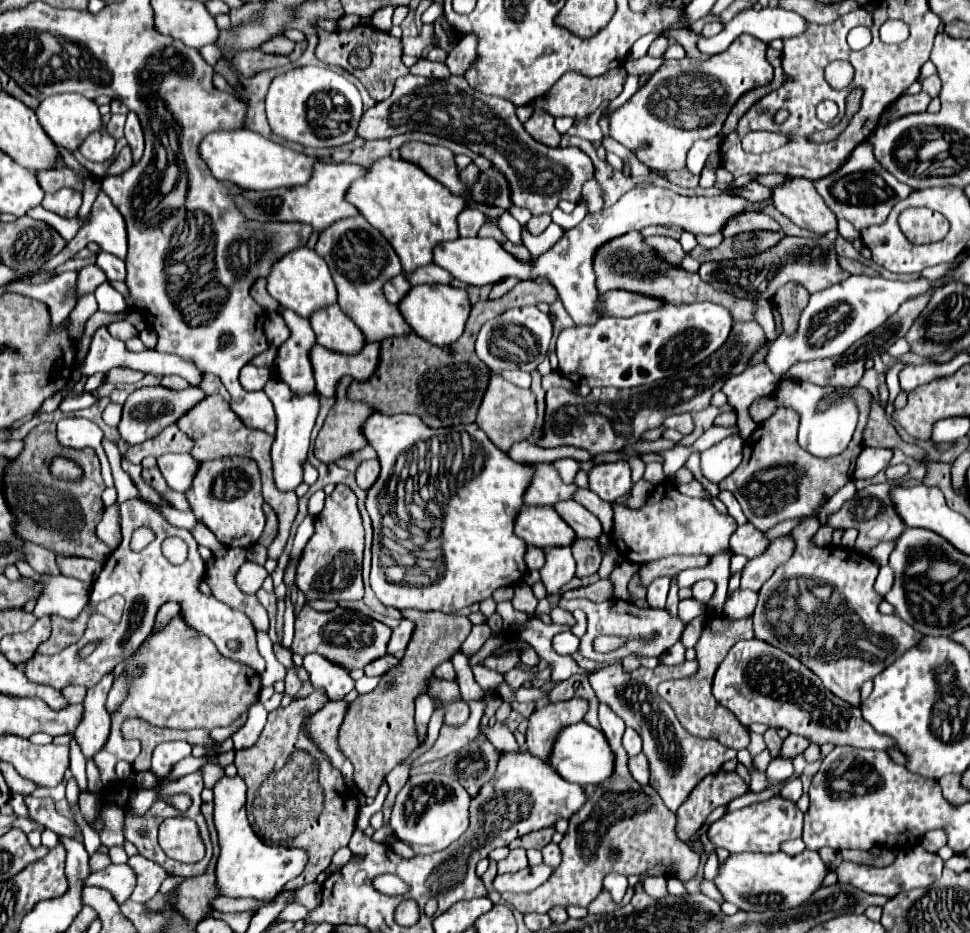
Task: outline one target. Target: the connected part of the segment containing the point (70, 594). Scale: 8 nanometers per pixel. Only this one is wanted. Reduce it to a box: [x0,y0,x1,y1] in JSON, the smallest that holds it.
[30,573,90,621]

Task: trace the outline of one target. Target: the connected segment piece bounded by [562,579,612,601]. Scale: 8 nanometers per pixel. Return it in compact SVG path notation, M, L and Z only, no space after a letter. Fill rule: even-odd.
M604 579L604 581L600 581L600 583L588 585L588 587L580 587L580 589L566 591L562 597L566 597L566 599L586 597L586 599L590 599L590 601L604 601L606 597L608 597L608 599L612 597L612 583L610 583L608 579Z

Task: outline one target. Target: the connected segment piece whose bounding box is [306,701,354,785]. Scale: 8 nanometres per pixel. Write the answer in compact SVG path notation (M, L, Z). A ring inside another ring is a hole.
M336 701L328 703L322 711L318 711L308 723L308 733L312 735L314 743L330 755L332 765L344 775L344 781L352 785L352 763L344 757L344 753L338 747L338 729L346 717L350 703L348 701Z

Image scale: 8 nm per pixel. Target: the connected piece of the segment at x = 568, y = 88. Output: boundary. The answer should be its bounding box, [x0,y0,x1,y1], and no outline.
[532,67,624,119]

